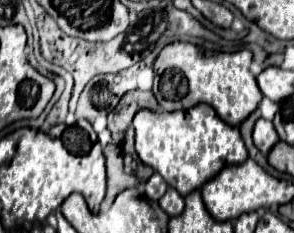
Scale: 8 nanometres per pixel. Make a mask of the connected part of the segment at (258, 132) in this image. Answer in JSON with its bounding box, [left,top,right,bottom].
[254,118,278,156]

